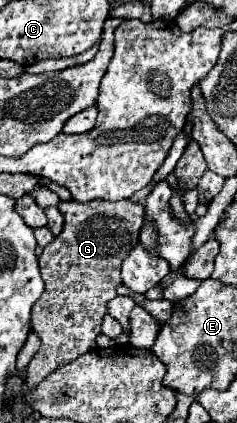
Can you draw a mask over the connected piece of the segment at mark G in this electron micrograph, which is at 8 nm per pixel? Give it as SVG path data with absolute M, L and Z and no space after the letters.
M68 200L60 202L58 210L64 214L64 230L38 256L46 288L32 308L32 330L42 340L42 346L28 364L28 388L36 388L62 364L96 348L96 336L100 334L106 304L116 298L116 286L122 284L122 260L130 254L134 244L138 244L138 234L144 224L144 206L132 204L130 200L94 200L86 204Z

